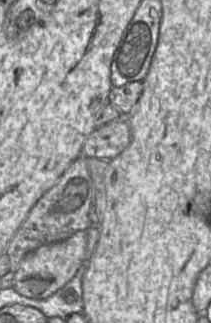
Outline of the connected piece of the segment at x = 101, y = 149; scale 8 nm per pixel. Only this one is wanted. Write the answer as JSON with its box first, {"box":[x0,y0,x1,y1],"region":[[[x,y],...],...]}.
{"box":[80,118,130,161],"region":[[[119,118],[96,128],[84,141],[80,156],[110,161],[124,151],[130,141],[127,118]]]}

